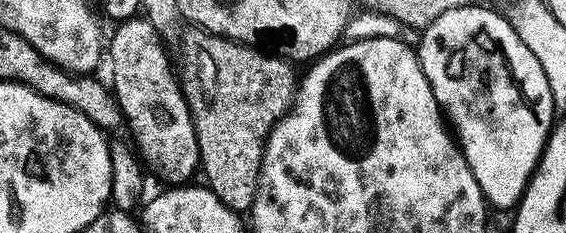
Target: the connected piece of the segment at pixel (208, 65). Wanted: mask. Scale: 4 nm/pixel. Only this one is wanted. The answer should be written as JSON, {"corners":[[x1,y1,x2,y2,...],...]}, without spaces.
{"corners":[[197,27,187,28,181,34,177,49,176,69,180,74,182,95,196,127,202,156,201,172,206,172,206,177,210,180,207,181,208,187,226,207,239,215,249,214,258,194,266,144,272,131,286,118,286,114,293,110,298,95,300,73,294,70,297,68,289,60,281,56,269,57,266,54,269,52,261,48,239,45,237,41,227,41,224,37,214,37]]}

